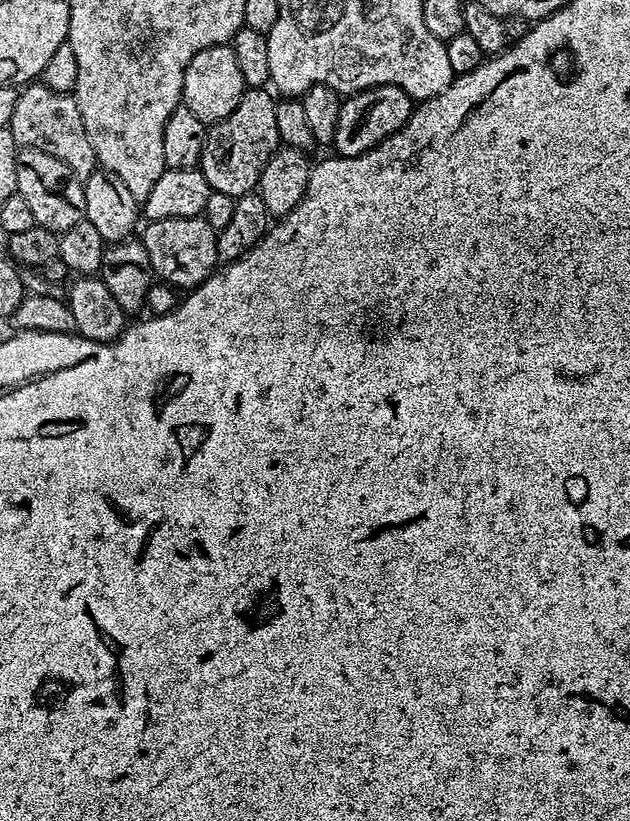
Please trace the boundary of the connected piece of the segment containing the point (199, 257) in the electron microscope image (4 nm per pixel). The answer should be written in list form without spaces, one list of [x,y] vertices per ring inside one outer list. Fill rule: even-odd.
[[[203,216],[162,218],[143,225],[142,239],[150,258],[152,275],[175,290],[191,290],[217,271],[216,233]],[[145,227],[145,228],[144,228]]]

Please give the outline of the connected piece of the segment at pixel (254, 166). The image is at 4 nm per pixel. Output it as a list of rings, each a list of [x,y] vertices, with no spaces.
[[[245,87],[238,106],[234,106],[234,114],[207,129],[198,167],[213,192],[244,196],[259,185],[266,162],[270,162],[277,148],[281,147],[274,115],[276,102],[277,97],[267,87]]]

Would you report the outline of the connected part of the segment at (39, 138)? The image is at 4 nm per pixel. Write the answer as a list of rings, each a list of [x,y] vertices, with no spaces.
[[[43,82],[29,83],[19,89],[7,129],[17,149],[42,150],[58,158],[58,162],[66,162],[72,173],[81,178],[97,171],[94,146],[90,146],[90,138],[86,138],[86,126],[82,126],[82,114],[76,105],[75,95],[50,90]]]

